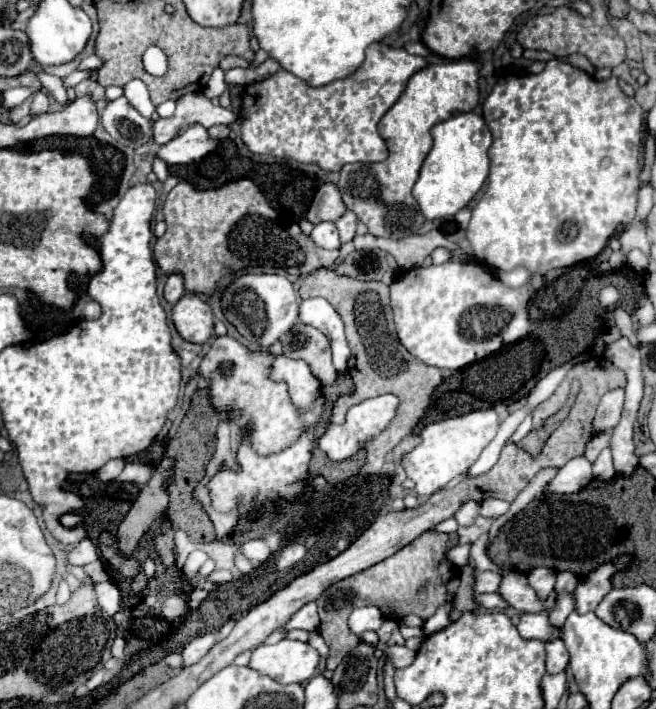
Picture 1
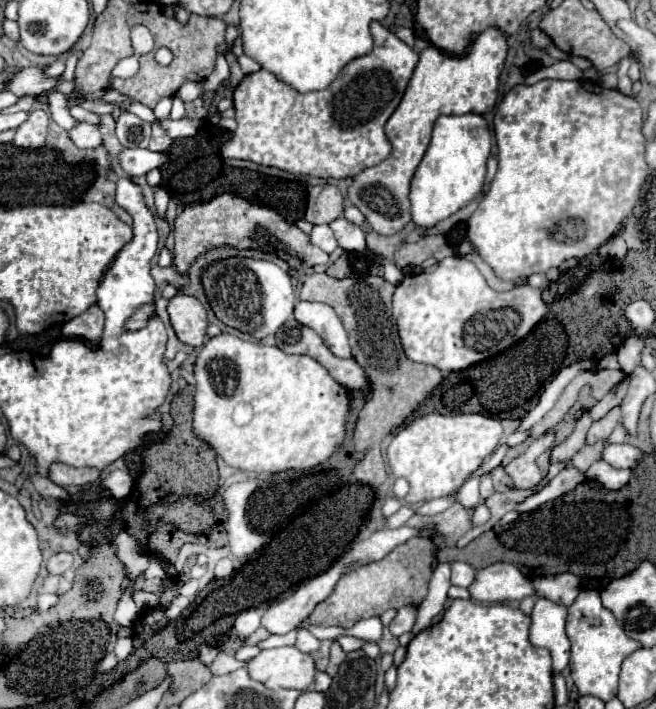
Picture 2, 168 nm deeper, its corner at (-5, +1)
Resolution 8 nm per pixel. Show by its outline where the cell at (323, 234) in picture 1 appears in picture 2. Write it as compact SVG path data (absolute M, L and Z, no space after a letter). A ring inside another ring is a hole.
M315 225L309 239L313 245L321 247L325 253L333 253L337 249L337 241L335 241L329 225Z

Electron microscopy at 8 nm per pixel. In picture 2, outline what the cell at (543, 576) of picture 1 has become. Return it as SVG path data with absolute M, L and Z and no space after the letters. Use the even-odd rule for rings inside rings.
M547 599L535 601L531 613L531 643L549 649L553 655L553 673L561 673L569 663L569 639L565 635L567 607L555 605Z

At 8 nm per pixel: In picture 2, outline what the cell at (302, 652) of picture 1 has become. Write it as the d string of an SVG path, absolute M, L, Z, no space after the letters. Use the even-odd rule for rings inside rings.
M277 647L249 659L247 671L253 681L269 689L307 691L315 677L315 661L297 647Z

